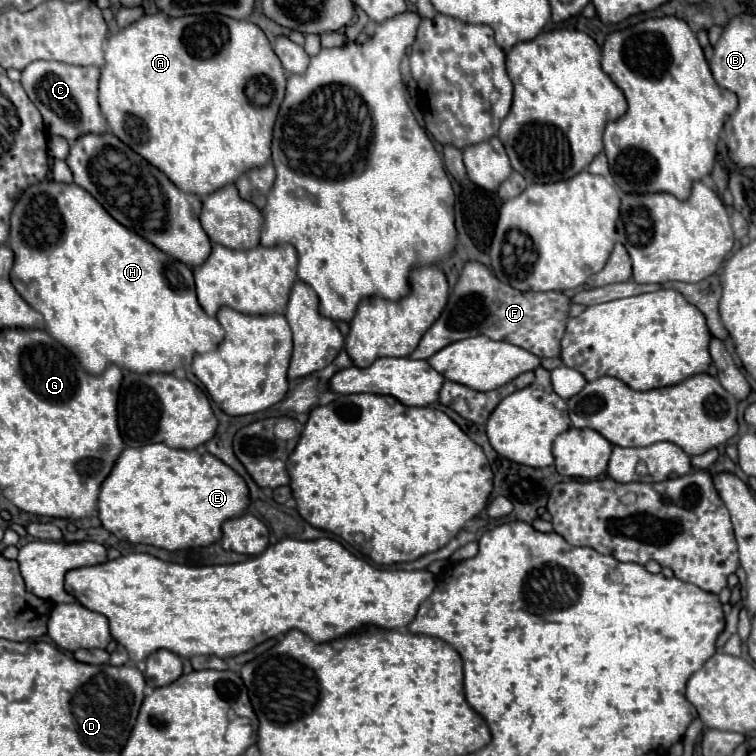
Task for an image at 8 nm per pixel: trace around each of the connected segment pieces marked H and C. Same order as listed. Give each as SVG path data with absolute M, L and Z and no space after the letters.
M36 182L30 188L24 190L24 194L20 196L20 200L16 202L14 210L12 210L12 220L10 220L10 238L8 238L8 246L14 252L14 266L10 272L10 280L16 288L16 292L34 308L38 310L44 320L46 320L46 332L50 336L54 336L62 346L66 346L68 350L72 350L80 364L90 372L90 374L102 374L108 364L118 364L126 370L138 372L138 374L148 374L148 372L174 372L176 368L186 368L190 366L194 354L204 354L210 352L214 348L218 348L218 344L222 342L222 326L218 324L216 318L210 318L198 304L196 300L196 290L194 290L194 278L192 278L192 270L182 264L180 260L174 260L172 256L166 256L166 252L160 252L158 248L154 248L148 240L142 240L138 234L130 232L128 228L124 228L122 224L118 224L84 188L78 188L76 184L62 184L62 182Z
M36 60L22 70L20 82L28 98L40 110L48 134L58 134L66 140L74 140L86 132L102 134L108 130L98 106L98 78L100 68L96 66L72 66L64 62Z

